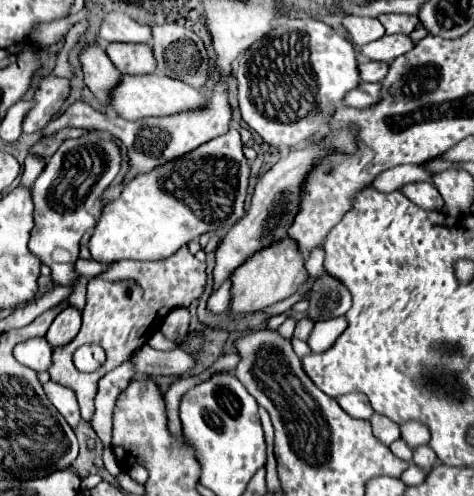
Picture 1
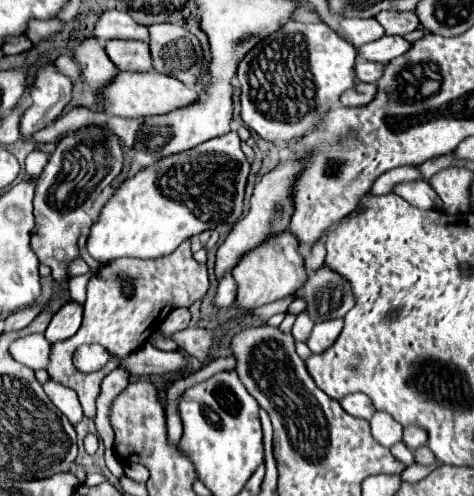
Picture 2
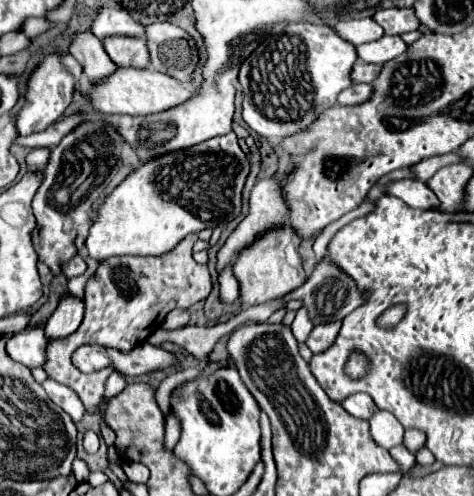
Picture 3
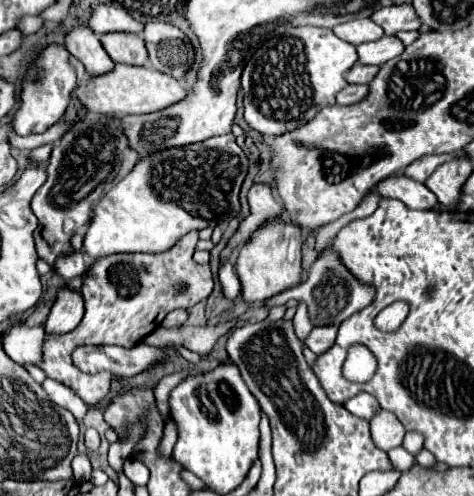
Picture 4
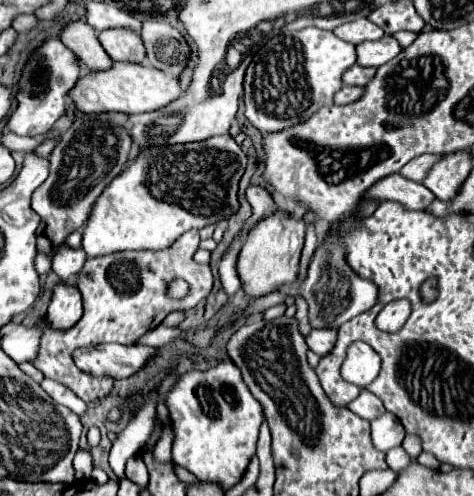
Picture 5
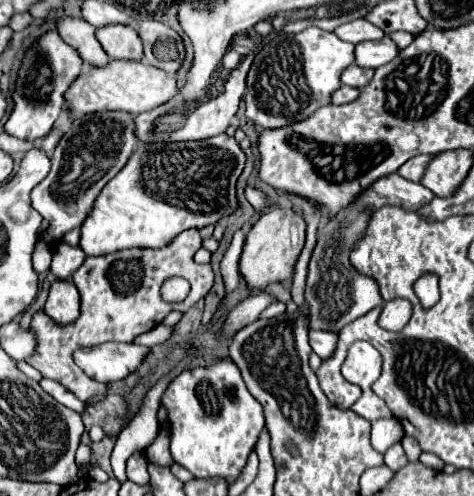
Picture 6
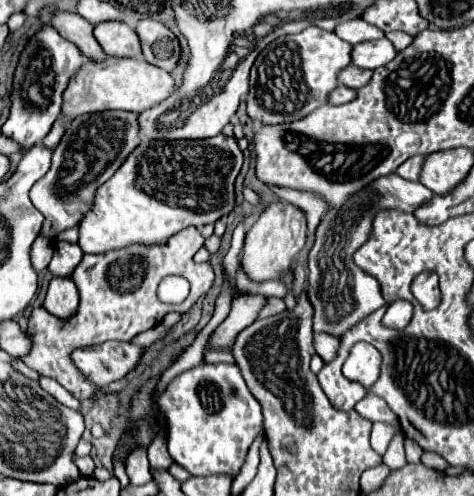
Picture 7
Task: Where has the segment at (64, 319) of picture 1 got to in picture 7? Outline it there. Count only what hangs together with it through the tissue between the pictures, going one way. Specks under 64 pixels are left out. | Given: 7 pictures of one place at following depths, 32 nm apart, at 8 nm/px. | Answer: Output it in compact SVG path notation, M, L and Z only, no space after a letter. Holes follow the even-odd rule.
M54 276L50 280L44 308L52 312L58 318L68 318L78 308L78 290L76 284L70 278L58 278Z

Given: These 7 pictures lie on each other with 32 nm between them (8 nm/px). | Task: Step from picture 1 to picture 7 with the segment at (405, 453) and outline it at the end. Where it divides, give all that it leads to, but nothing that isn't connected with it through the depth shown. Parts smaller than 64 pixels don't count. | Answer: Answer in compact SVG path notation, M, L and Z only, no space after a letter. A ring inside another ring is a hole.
M396 434L394 440L390 442L386 454L384 454L384 464L390 468L390 470L398 470L406 464L406 458L404 458L404 434Z

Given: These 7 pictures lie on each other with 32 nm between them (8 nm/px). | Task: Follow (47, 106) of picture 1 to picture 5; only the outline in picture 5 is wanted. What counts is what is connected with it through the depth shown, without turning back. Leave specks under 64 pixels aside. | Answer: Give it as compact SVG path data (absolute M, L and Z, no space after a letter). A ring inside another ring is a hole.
M58 36L46 38L26 60L22 68L22 76L18 82L18 92L16 92L16 110L10 116L6 130L18 134L18 136L42 136L50 132L54 122L60 118L60 114L66 110L68 102L68 90L76 84L80 76L80 66L78 66L76 54L64 46L64 42Z

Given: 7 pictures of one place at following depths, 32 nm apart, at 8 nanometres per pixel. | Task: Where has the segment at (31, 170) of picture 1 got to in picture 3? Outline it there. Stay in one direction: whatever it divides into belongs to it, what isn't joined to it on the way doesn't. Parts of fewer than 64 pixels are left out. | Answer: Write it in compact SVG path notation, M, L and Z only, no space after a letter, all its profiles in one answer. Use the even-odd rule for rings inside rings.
M34 148L28 156L26 156L26 162L28 162L28 170L42 170L46 166L50 158L50 148Z

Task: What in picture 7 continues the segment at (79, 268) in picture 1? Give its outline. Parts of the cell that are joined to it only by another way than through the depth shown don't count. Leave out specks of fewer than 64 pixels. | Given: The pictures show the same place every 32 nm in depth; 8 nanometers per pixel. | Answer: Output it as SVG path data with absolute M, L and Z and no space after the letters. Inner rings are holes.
M56 242L54 244L54 258L48 264L48 270L54 276L70 276L72 268L76 268L76 264L82 260L84 252L80 250L78 244L70 244L70 242Z

